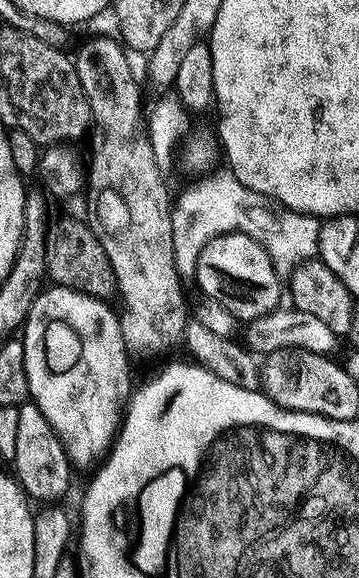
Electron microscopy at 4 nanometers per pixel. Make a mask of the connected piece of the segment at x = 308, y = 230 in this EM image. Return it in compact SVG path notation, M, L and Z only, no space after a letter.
M229 171L213 177L204 185L188 189L179 197L177 195L170 210L174 266L180 274L193 274L198 268L200 251L204 251L212 239L222 237L225 233L243 233L256 239L256 243L268 251L268 259L272 259L276 275L283 279L289 278L299 262L318 257L318 240L322 230L319 218L285 207L275 207L267 198L244 187L244 183L236 180Z

